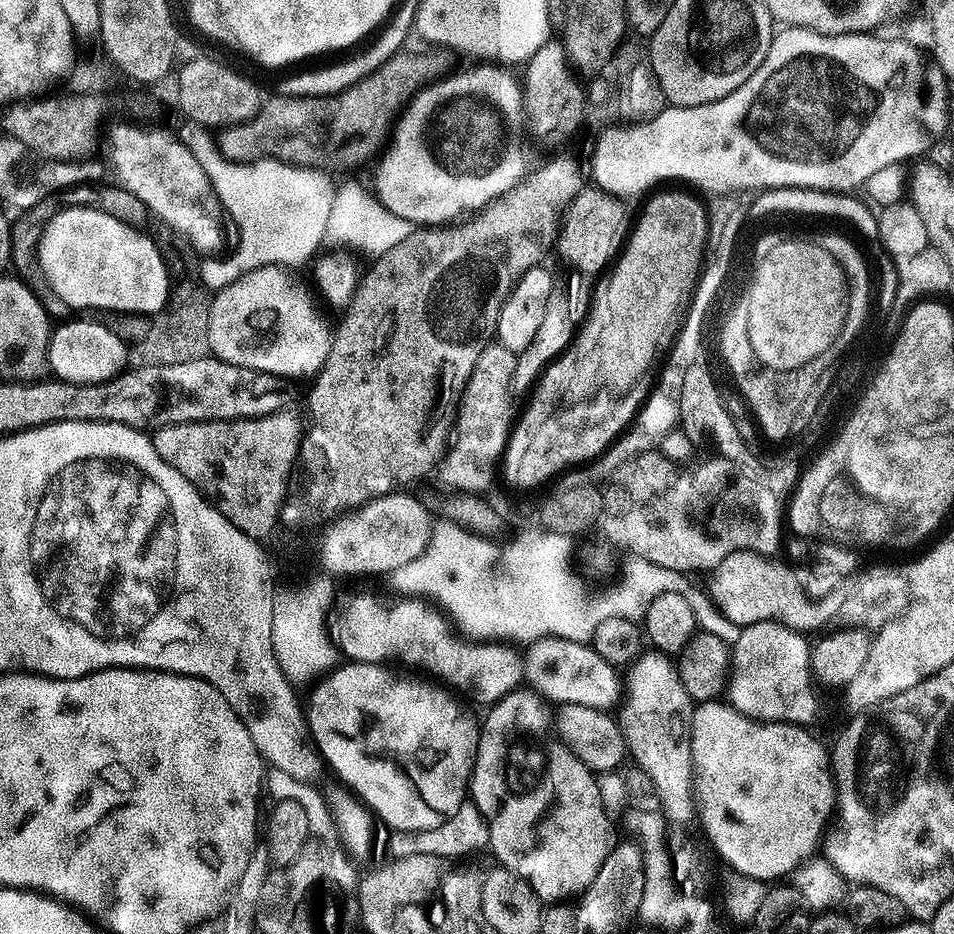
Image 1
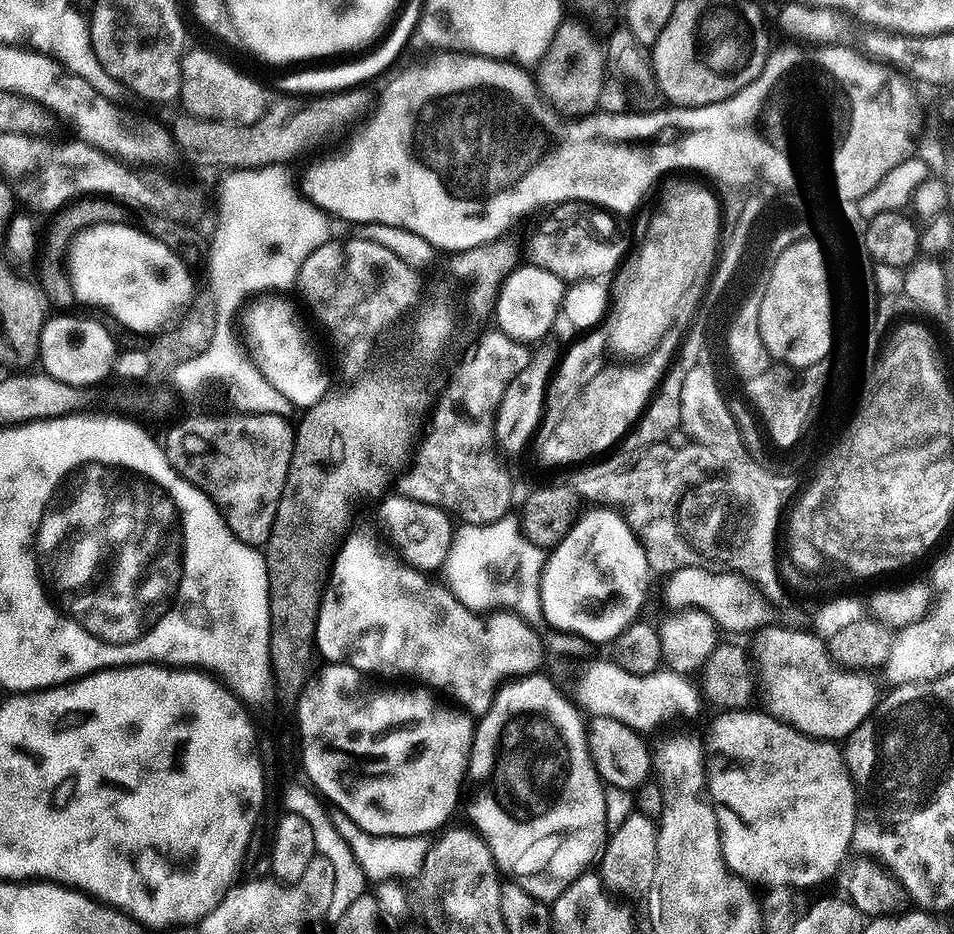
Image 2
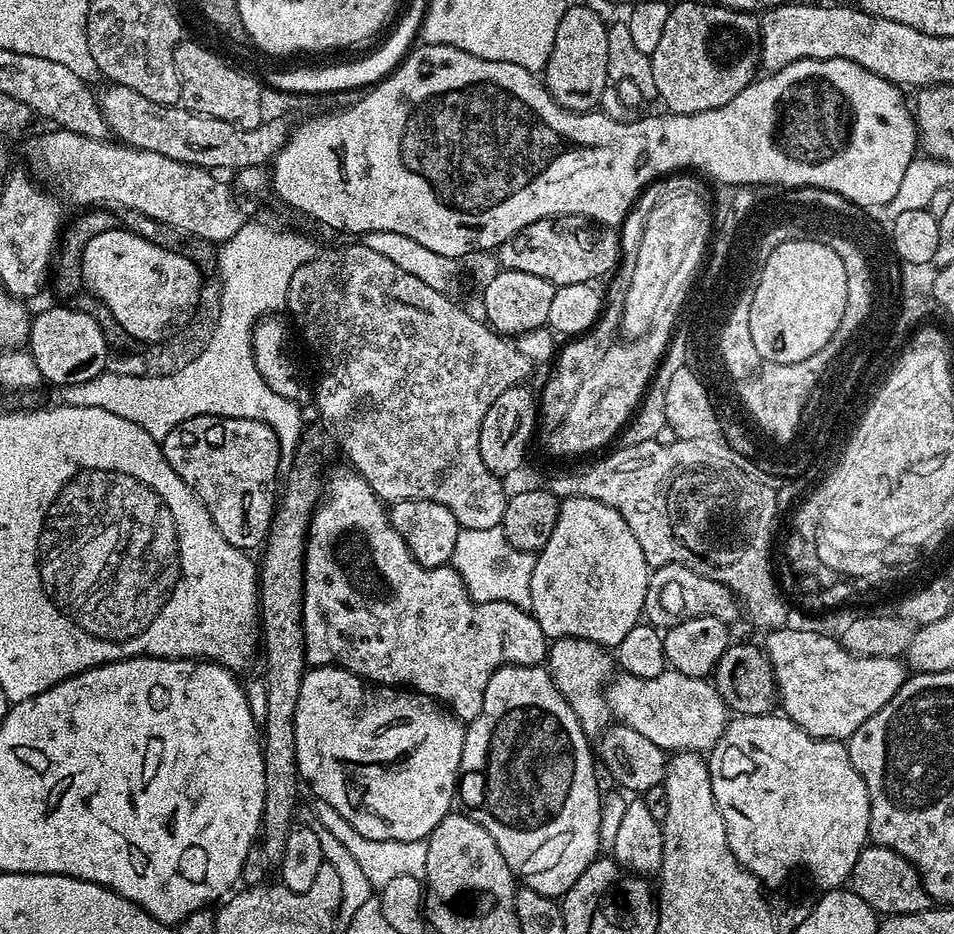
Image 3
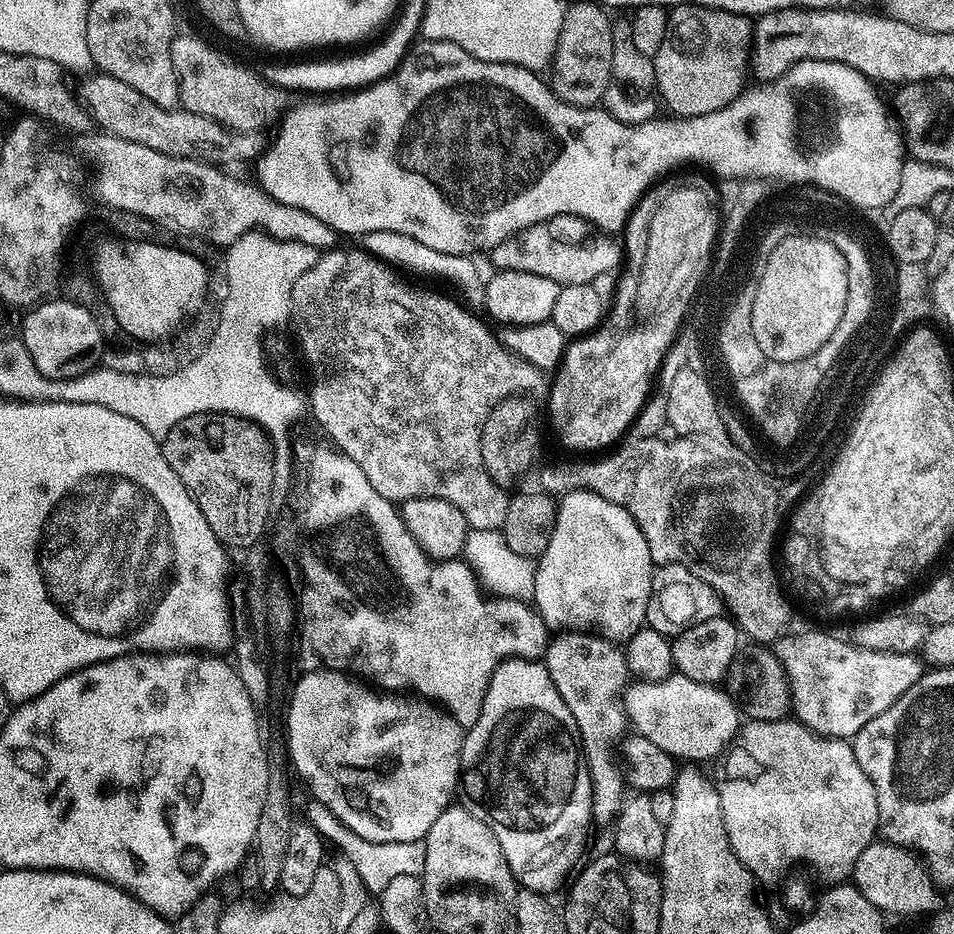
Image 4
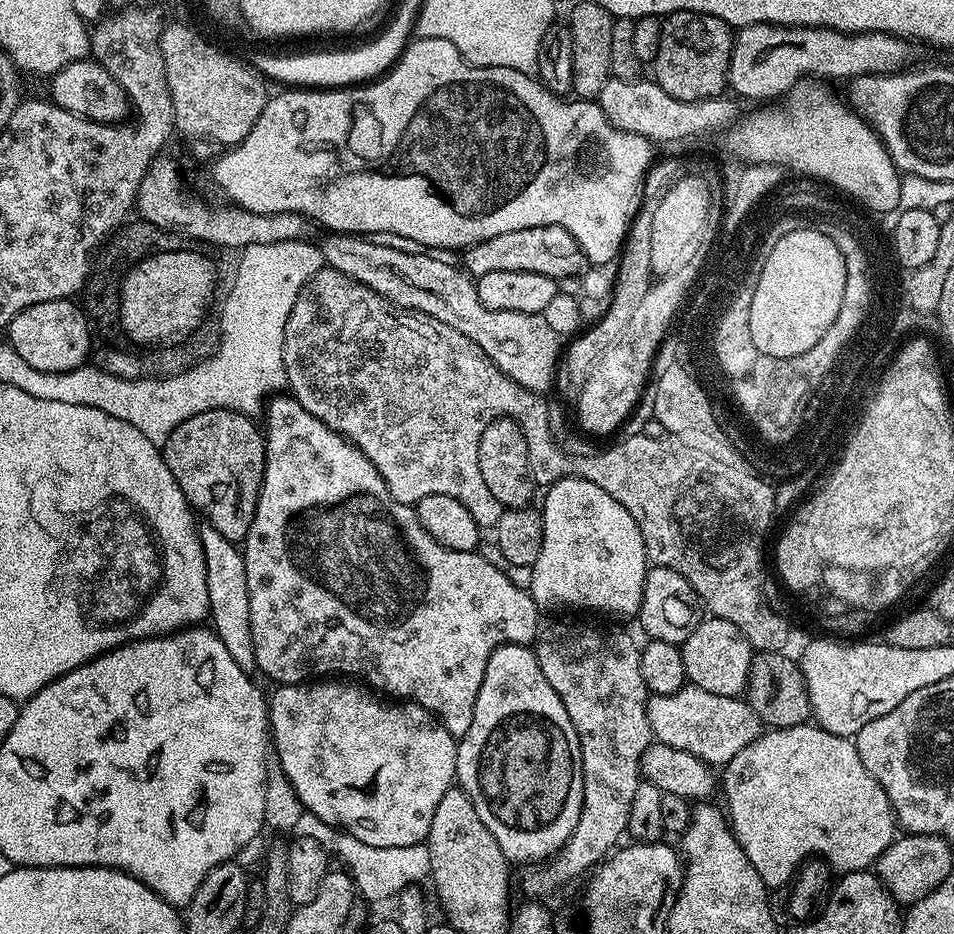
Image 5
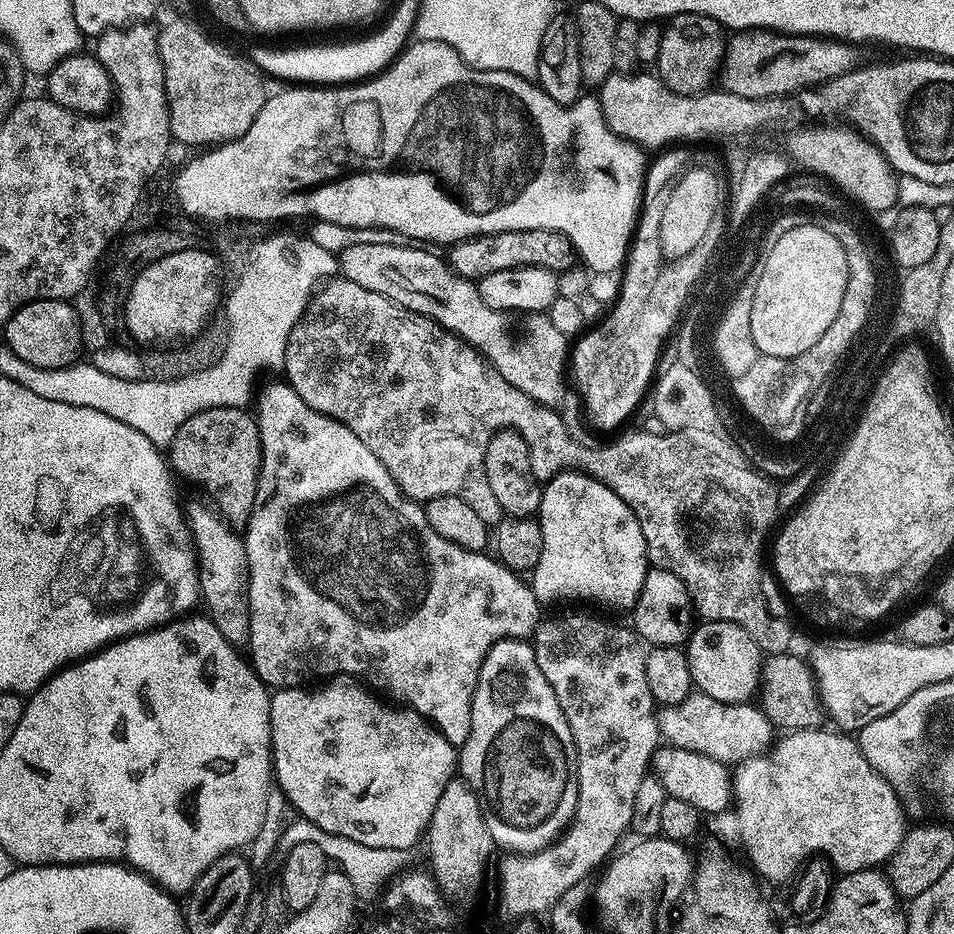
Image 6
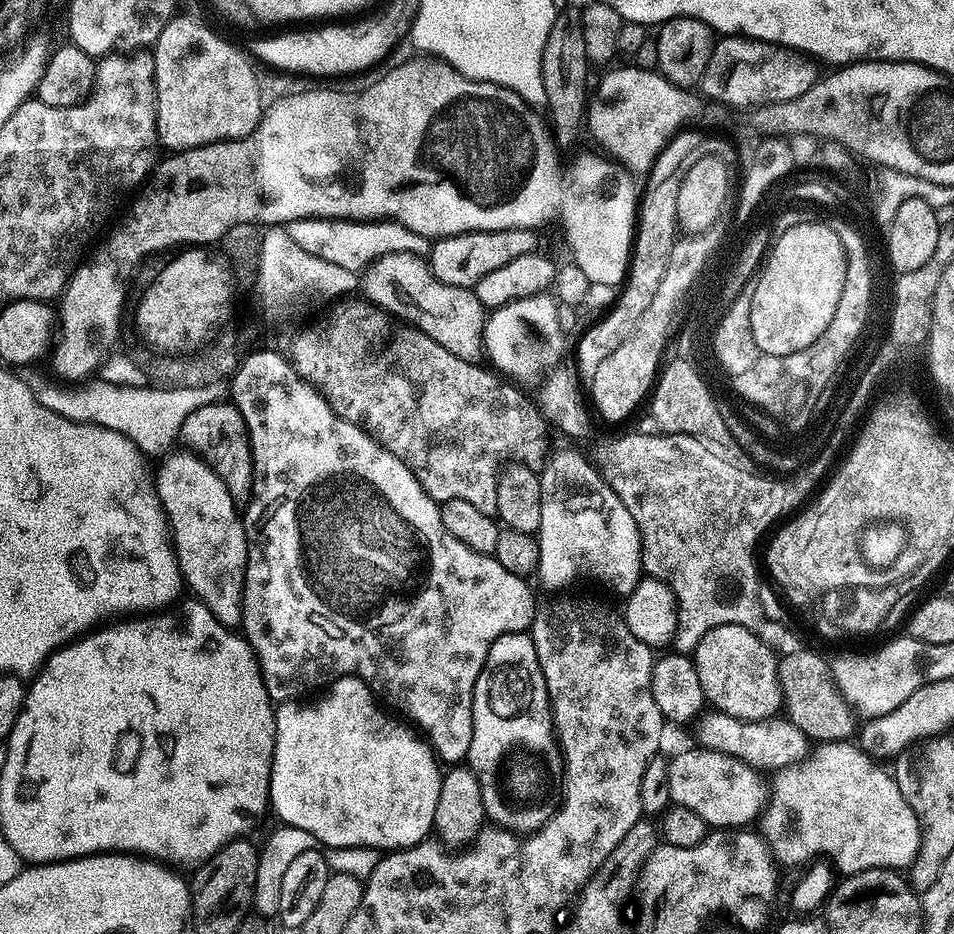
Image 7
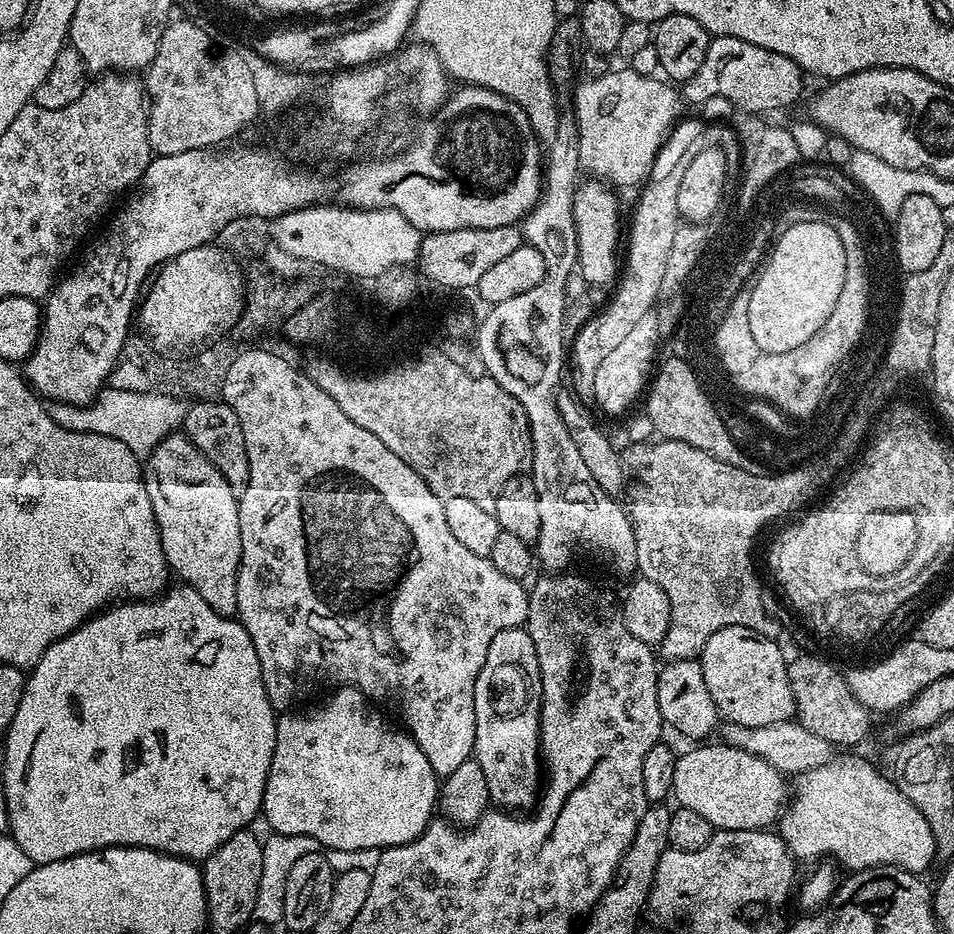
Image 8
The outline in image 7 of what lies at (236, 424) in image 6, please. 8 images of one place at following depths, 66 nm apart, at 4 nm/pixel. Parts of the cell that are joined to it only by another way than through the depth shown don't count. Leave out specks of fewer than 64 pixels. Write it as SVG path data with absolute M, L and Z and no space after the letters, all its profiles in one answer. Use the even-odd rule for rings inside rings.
M217 402L194 410L194 414L182 422L179 439L185 440L187 447L212 468L237 505L247 505L252 499L252 451L246 422L235 404Z

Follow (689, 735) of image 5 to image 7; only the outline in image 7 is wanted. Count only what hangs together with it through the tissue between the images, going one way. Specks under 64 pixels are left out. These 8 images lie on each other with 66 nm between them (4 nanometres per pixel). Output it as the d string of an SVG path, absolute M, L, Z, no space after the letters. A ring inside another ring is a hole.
M708 710L695 721L699 747L712 748L727 756L738 758L764 774L775 774L781 768L805 759L810 750L807 736L787 718L771 720L739 720L725 712Z

